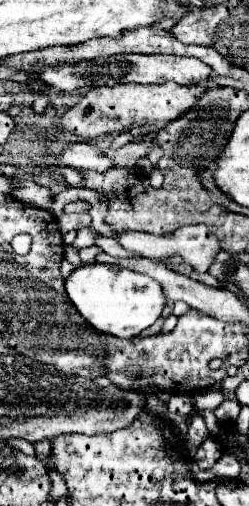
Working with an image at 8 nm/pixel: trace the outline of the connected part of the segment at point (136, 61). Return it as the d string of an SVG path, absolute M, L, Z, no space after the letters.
M110 55L96 61L80 61L80 65L68 69L46 69L42 79L60 91L76 91L80 87L114 87L120 83L164 83L174 81L180 85L194 85L200 81L208 81L212 69L194 57L178 57L178 55Z

